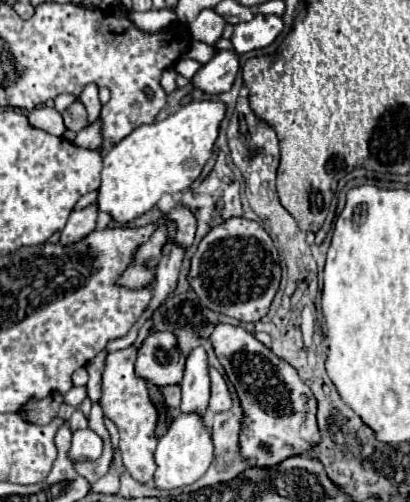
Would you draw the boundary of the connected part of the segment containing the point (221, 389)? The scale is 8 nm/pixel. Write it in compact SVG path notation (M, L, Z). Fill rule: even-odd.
M209 368L209 376L211 376L209 410L211 412L225 412L225 410L229 410L231 408L231 394L227 390L227 384L225 384L223 376L215 368Z

